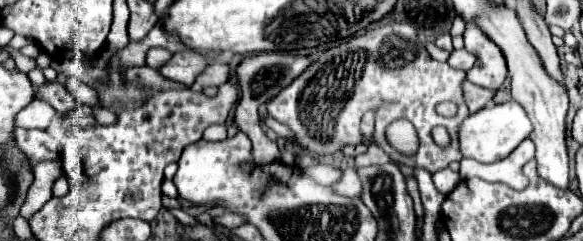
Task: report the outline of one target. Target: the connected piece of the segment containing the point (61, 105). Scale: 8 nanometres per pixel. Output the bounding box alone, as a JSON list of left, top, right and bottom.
[37,82,77,114]

